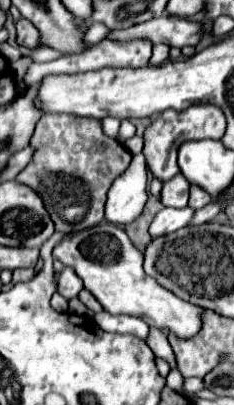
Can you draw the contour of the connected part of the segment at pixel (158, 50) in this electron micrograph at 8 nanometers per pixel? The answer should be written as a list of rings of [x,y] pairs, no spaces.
[[[155,45],[153,47],[153,55],[149,59],[149,65],[161,65],[163,61],[167,61],[167,55],[169,55],[169,47],[167,45]]]

